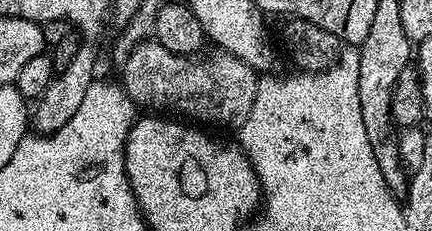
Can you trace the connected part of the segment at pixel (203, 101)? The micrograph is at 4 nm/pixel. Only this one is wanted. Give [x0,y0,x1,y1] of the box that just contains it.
[121,39,261,127]

